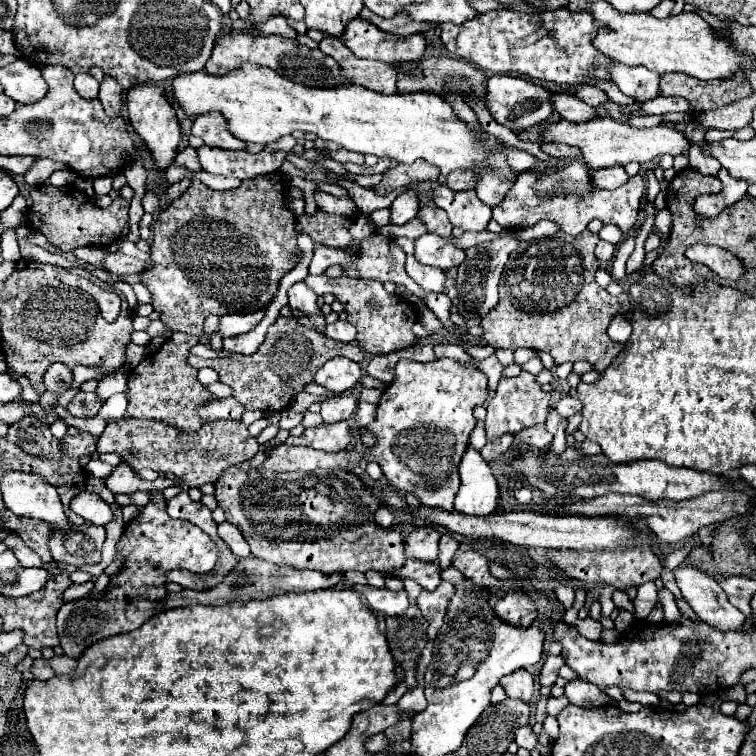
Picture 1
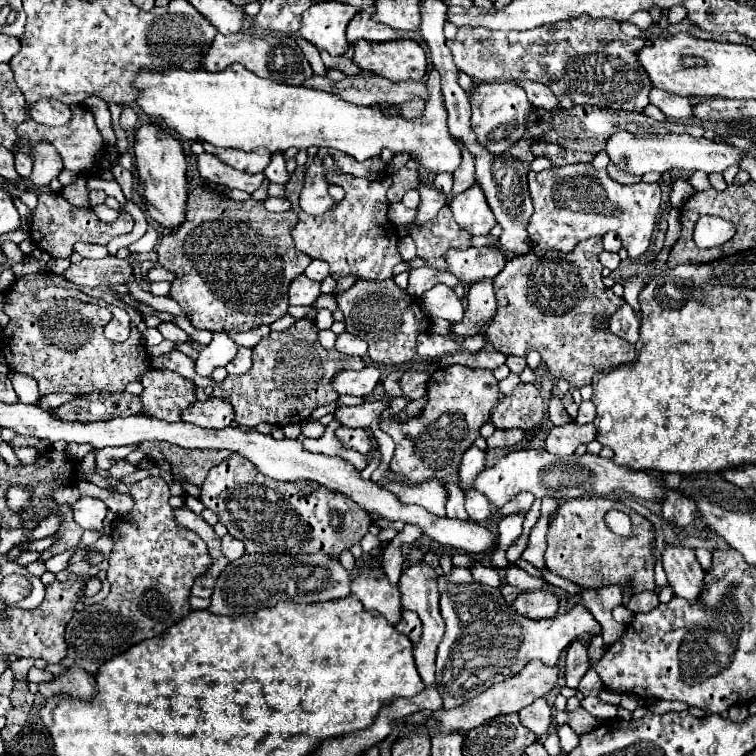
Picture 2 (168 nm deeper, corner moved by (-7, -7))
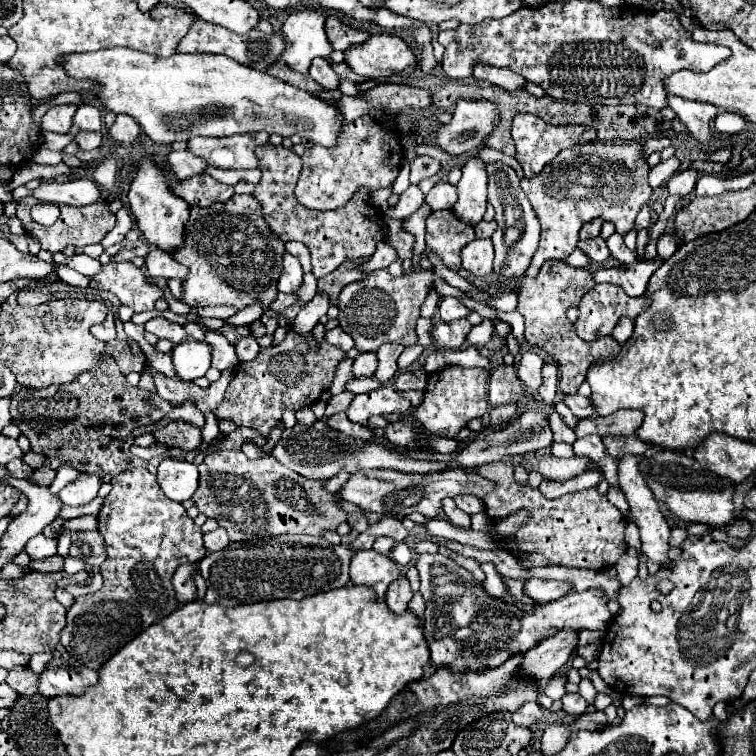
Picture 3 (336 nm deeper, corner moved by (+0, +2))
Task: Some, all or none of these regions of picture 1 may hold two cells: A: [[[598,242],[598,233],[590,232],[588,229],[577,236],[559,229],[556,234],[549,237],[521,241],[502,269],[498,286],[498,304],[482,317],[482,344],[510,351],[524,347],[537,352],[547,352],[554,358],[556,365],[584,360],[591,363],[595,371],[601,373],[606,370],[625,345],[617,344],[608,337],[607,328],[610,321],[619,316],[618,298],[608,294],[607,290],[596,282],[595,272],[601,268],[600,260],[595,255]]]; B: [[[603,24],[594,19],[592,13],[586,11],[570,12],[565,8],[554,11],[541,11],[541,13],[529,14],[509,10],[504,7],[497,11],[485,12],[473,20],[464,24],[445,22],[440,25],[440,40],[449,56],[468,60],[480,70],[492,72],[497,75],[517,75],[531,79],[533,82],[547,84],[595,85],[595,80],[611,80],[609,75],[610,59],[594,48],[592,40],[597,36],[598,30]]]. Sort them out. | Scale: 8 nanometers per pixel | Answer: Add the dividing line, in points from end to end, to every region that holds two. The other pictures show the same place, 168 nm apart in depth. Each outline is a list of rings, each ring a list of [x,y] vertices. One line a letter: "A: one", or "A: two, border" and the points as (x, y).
A: one
B: one

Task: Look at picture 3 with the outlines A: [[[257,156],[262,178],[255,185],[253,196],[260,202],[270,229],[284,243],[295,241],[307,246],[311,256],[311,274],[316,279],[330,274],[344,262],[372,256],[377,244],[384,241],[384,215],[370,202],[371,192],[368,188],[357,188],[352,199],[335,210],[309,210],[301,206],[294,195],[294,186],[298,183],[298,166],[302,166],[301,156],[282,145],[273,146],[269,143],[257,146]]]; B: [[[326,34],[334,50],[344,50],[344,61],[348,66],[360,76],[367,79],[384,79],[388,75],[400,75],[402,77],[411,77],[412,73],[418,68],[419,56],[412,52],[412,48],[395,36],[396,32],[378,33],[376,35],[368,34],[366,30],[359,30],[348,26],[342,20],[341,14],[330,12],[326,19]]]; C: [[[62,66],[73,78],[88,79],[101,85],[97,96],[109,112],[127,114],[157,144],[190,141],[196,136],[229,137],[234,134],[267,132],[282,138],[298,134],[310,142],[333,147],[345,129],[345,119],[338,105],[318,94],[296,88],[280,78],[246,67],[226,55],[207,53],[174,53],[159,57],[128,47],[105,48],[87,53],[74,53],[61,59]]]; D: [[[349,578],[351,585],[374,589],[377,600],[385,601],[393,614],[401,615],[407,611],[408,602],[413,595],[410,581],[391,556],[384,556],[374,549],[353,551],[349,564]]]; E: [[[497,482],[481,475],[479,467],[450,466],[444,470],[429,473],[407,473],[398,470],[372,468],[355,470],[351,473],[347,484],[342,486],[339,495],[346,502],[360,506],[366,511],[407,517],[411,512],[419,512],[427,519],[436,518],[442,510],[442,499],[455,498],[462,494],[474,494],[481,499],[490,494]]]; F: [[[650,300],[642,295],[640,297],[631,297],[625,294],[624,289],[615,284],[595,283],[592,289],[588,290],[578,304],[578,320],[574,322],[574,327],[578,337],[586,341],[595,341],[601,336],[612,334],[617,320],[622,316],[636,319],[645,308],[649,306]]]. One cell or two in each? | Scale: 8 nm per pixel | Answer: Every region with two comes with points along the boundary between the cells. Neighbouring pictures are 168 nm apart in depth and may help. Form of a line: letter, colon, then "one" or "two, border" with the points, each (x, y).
A: one
B: two, border (370, 37), (360, 43), (350, 45), (344, 50)
C: one
D: two, border (402, 572), (385, 591), (385, 600)
E: one
F: one

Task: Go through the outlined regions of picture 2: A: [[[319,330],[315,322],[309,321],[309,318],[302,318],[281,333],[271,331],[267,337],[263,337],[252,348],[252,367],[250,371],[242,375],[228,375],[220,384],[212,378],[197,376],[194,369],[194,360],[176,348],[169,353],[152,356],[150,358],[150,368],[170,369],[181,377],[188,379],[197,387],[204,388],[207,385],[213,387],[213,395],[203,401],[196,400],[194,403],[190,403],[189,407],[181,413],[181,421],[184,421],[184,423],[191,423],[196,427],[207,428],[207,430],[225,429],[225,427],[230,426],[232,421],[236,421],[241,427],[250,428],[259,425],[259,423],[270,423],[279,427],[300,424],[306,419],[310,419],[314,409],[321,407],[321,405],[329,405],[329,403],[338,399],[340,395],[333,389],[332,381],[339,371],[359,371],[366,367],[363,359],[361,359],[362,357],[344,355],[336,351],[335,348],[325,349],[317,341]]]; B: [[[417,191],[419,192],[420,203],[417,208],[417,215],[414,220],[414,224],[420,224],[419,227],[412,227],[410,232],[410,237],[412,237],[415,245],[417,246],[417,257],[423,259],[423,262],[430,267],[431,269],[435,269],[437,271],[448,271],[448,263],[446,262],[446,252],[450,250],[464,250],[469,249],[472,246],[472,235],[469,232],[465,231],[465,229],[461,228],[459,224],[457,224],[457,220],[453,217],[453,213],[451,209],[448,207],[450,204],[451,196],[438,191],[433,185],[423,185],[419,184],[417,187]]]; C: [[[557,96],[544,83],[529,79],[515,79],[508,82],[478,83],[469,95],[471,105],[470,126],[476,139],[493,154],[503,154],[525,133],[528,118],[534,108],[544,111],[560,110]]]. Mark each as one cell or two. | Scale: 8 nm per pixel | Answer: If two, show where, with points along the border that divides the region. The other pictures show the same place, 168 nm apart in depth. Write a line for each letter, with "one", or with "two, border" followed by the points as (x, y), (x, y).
A: two, border (213, 396), (224, 397), (230, 403), (234, 411), (234, 420)
B: two, border (447, 206), (443, 206), (435, 216), (421, 225)
C: two, border (511, 81), (525, 93), (525, 97), (534, 107)

